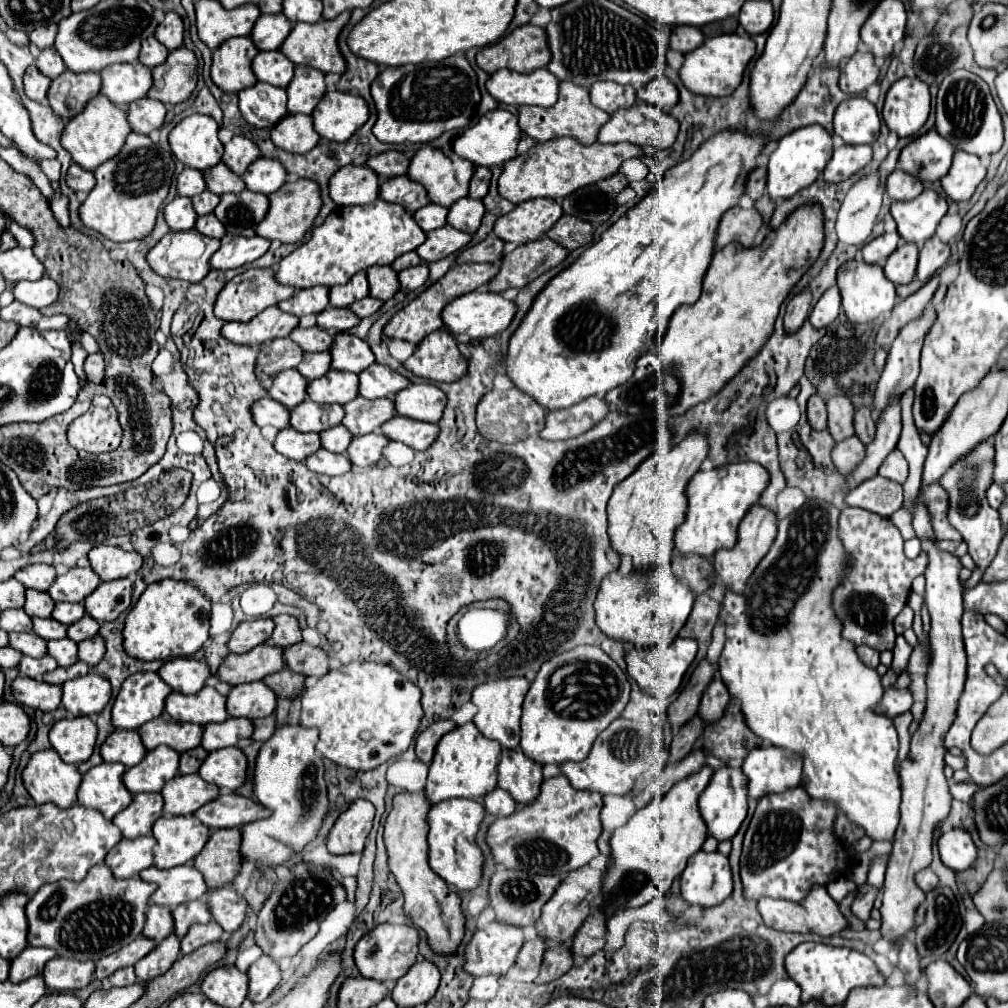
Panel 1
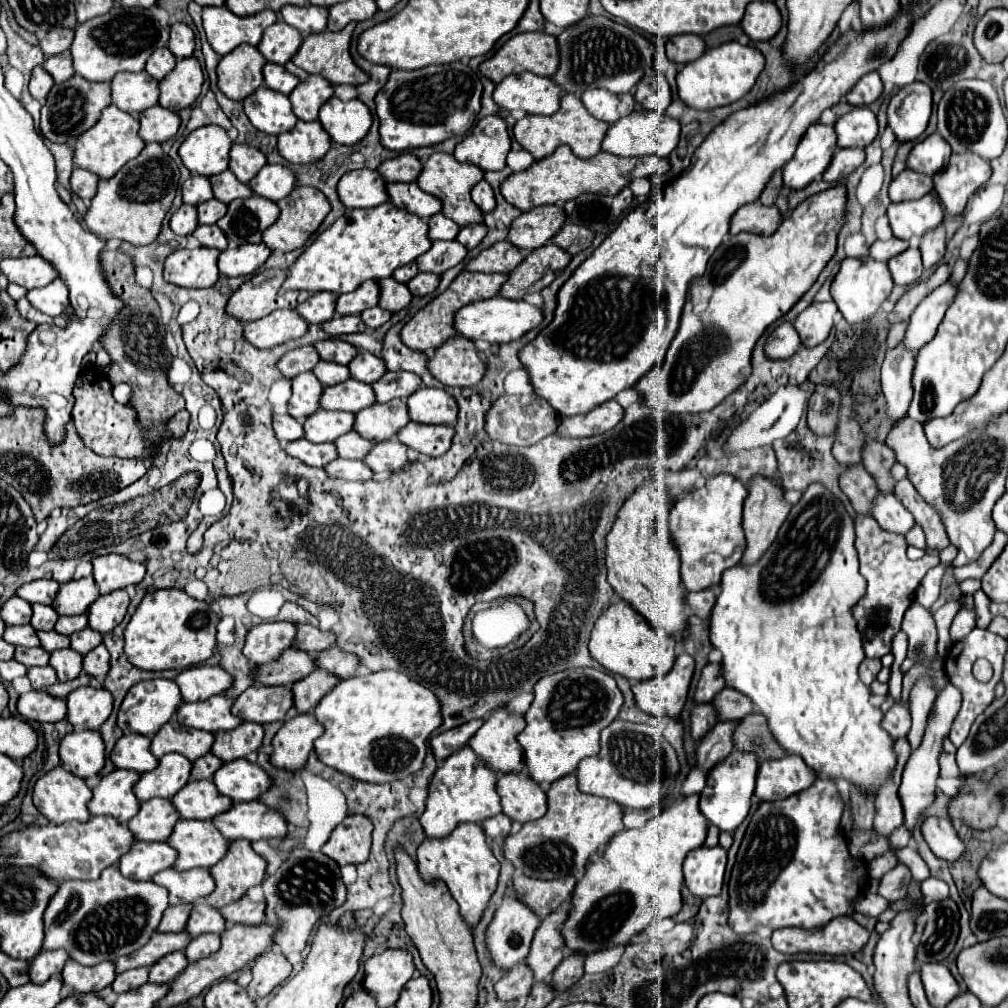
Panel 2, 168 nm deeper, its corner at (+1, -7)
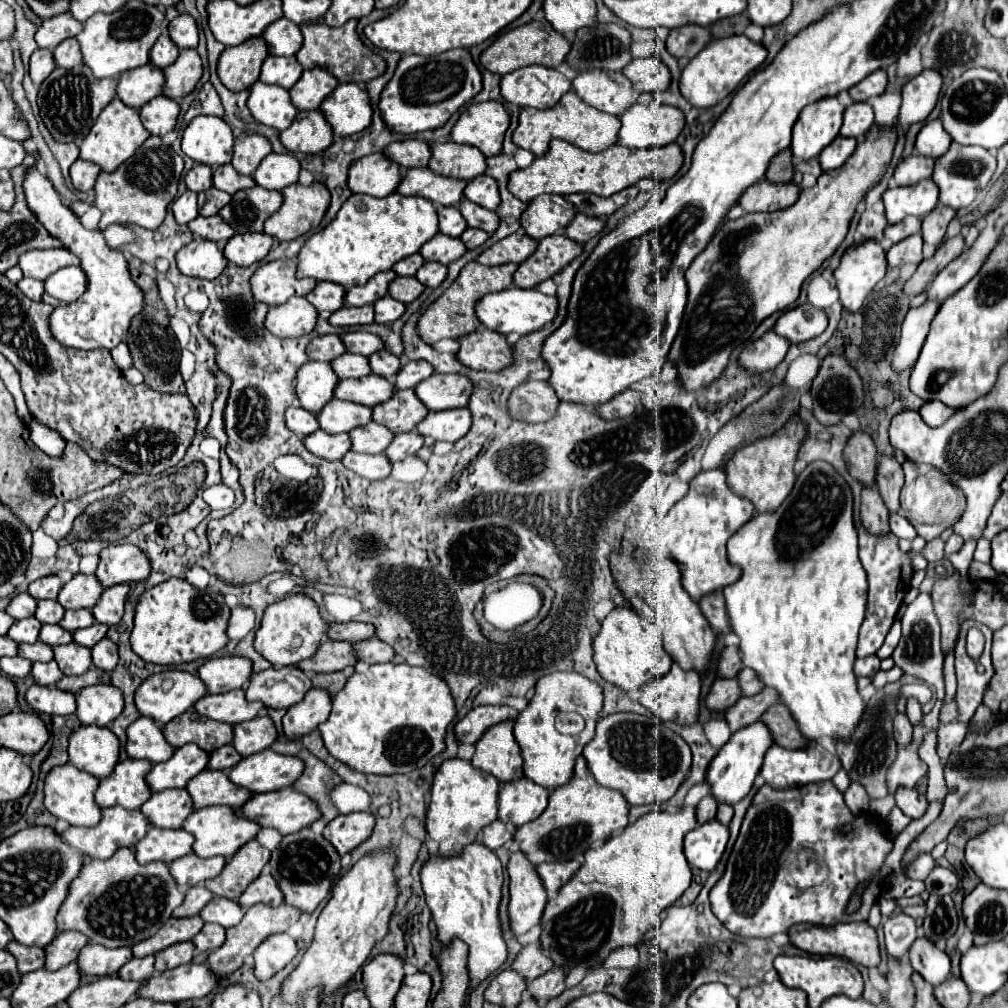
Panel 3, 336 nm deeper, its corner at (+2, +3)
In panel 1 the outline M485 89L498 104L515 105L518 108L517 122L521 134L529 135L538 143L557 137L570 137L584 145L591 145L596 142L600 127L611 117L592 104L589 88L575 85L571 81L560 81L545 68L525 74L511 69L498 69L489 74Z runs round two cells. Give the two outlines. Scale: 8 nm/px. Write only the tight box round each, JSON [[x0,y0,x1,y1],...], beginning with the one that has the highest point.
[[485,68,560,108],[517,81,611,145]]

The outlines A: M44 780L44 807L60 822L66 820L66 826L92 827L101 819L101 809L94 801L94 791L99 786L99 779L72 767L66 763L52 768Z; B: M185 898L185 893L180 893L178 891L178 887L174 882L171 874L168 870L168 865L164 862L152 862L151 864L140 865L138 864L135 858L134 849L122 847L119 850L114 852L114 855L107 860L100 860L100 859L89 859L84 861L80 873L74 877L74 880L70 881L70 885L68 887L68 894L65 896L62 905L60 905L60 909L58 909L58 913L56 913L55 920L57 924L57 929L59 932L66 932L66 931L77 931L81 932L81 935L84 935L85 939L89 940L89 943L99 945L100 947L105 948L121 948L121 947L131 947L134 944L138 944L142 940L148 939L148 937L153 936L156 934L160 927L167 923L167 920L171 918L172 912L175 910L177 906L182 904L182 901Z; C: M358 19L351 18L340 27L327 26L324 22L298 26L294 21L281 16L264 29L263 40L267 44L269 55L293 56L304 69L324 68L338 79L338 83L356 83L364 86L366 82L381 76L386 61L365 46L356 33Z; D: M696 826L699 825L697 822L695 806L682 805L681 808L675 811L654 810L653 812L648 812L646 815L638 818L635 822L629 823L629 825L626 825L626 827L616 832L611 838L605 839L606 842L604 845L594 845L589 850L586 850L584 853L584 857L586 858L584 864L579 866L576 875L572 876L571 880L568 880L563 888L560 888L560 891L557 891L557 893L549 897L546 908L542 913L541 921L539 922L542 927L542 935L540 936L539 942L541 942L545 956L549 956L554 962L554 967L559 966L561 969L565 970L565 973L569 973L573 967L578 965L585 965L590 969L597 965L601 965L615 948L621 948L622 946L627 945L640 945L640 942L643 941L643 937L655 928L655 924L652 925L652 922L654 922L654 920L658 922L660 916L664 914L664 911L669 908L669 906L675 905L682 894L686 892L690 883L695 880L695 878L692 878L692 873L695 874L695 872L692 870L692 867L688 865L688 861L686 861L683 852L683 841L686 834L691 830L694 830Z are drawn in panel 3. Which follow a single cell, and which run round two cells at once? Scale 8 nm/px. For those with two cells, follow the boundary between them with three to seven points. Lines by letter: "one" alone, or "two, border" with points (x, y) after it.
A: one
B: one
C: two, border (300, 26), (302, 43), (295, 55)
D: one

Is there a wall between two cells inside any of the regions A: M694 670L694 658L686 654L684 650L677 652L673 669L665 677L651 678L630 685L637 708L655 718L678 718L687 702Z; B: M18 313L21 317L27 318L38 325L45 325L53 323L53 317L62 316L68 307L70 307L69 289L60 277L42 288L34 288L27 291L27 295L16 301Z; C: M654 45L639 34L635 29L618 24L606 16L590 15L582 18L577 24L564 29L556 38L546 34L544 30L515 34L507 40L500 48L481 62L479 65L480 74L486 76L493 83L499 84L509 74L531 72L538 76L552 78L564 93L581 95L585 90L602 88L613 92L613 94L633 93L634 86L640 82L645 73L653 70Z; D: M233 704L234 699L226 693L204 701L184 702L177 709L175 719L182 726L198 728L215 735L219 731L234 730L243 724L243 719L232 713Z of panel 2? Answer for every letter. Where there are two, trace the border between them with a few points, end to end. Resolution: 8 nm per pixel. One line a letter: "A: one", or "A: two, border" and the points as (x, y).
A: one
B: two, border (26, 296), (26, 299), (33, 306), (42, 313), (47, 313), (52, 317)
C: two, border (557, 38), (559, 63), (552, 77)
D: one

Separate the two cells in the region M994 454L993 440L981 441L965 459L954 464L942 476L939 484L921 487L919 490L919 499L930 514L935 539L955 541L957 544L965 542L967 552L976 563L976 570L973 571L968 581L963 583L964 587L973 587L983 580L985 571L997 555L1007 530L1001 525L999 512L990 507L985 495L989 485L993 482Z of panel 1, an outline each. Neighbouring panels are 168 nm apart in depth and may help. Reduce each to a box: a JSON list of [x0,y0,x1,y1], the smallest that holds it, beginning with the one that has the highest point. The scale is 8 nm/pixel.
[[939,440,1007,587],[919,484,963,544]]

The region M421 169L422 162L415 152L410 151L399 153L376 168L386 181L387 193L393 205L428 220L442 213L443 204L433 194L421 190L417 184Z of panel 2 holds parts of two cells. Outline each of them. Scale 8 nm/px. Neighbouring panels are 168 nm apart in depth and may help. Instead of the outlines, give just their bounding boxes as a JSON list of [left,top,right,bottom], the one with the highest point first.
[[376,151,422,183],[386,182,443,219]]

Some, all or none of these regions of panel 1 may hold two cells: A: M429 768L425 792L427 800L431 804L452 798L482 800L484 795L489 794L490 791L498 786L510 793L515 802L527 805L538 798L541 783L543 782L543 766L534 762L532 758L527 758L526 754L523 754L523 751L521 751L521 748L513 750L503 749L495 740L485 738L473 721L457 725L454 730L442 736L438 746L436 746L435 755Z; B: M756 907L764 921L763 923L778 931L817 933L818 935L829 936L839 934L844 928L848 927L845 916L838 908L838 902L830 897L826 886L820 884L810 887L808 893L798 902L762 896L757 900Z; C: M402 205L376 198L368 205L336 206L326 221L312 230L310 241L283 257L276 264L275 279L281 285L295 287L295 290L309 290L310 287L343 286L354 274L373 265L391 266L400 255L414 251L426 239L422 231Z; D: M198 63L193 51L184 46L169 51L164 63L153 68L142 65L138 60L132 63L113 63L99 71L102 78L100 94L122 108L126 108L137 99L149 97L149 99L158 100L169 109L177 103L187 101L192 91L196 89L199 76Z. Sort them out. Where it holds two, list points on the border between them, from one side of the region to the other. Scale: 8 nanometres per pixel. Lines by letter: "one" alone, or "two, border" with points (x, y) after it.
A: two, border (503, 749), (500, 752), (496, 766), (497, 785)
B: one
C: one
D: two, border (151, 68), (152, 83), (146, 93), (147, 96)

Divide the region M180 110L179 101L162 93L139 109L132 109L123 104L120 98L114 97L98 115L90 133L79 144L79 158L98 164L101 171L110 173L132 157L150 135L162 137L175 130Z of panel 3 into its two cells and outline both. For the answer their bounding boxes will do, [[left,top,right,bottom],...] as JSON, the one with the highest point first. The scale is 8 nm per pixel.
[[139,93,180,137],[79,97,150,173]]

